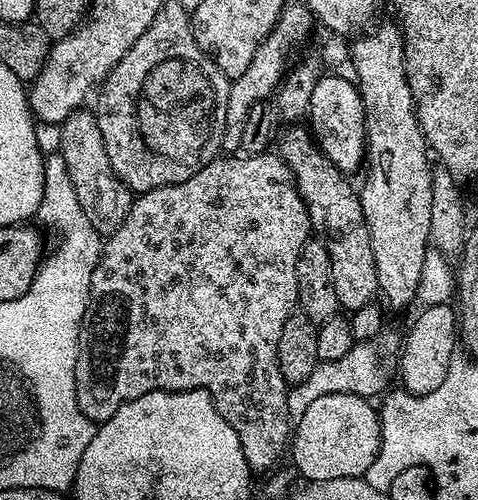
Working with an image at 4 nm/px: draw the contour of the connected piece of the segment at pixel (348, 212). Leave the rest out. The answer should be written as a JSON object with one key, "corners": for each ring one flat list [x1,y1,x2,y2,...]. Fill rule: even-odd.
{"corners":[[289,126,285,133,282,136,279,136,279,144,281,140,281,149,279,149,279,155,282,160,285,161,285,165,291,170,293,175,293,180,297,184,297,192,303,198,303,202,307,206,309,211,309,222,312,228,312,231,316,233,320,239,325,241,327,246,327,254,331,258,331,282,335,286,335,298,337,299,338,305,346,313,352,314,357,312,363,306,374,303,378,299,379,293,377,291,377,275,375,274,375,254,371,254,371,234,367,230,367,218,363,218,363,206,361,205,361,197,359,195,358,189,353,188,349,185,350,177,344,172,340,172,339,169,335,166,335,162,331,162,331,158,327,158,327,154,321,152,320,146,317,145,317,141,314,140,312,131,308,127,302,126,302,128,297,128,301,126]]}

